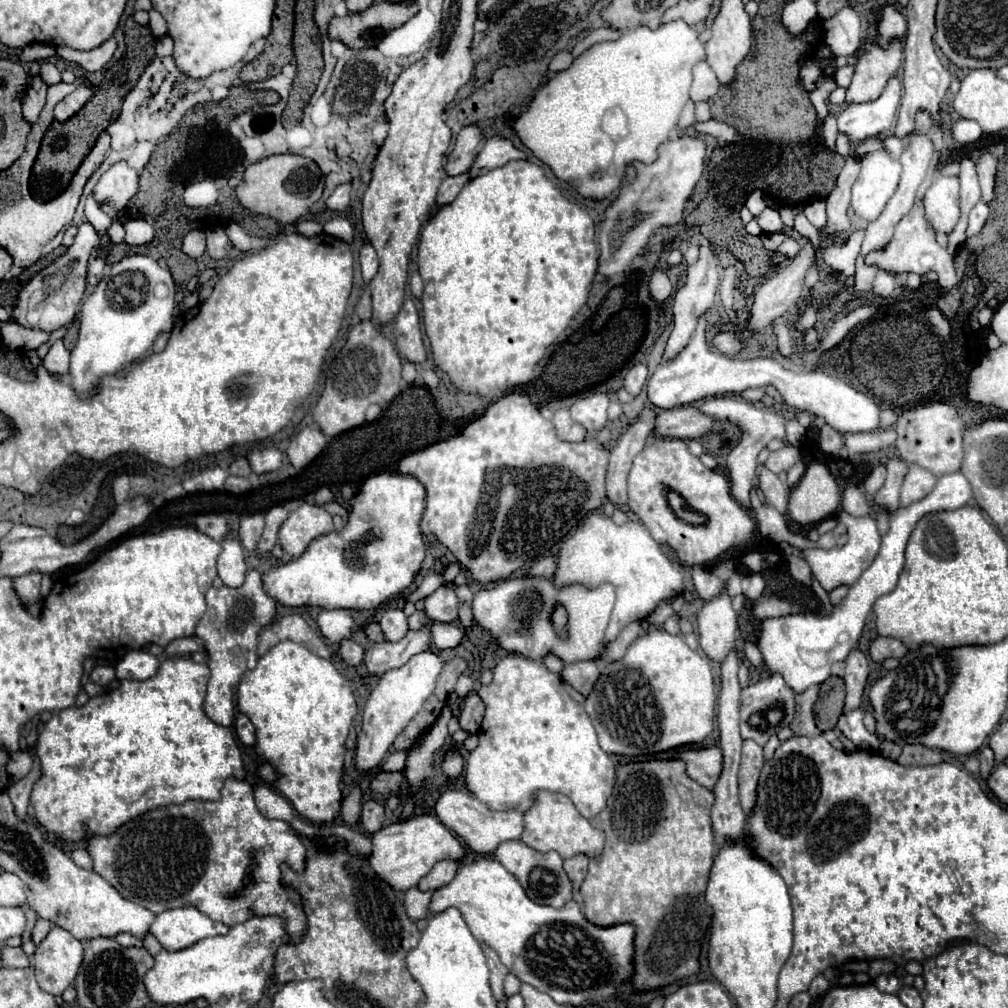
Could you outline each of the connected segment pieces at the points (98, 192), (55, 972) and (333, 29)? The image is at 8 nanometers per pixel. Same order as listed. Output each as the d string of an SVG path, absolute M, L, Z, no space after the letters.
M124 160L112 164L98 180L94 188L94 198L100 204L100 208L116 218L116 212L120 212L130 198L138 192L138 178L140 172L130 168Z
M54 926L38 944L32 958L38 986L52 996L62 994L72 986L82 964L82 956L82 942L60 926Z
M380 2L372 4L360 14L348 14L344 18L332 18L328 36L344 42L348 48L376 46L388 32L406 24L418 12L418 4L394 4Z

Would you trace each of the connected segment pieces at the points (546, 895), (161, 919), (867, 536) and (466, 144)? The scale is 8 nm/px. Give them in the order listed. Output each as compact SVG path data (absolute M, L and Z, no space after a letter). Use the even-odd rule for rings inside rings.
M510 840L510 842L502 842L496 852L494 858L510 872L518 878L518 882L522 884L522 888L526 890L526 896L536 902L536 904L544 904L544 906L554 906L554 908L562 908L566 902L570 902L574 898L572 894L572 880L568 878L568 874L562 868L562 858L556 856L556 852L550 854L542 854L536 852L534 848L526 846L520 840ZM530 874L532 874L532 882L530 882Z
M190 906L158 914L150 928L166 950L184 950L202 938L228 934L228 930L226 924L214 922Z
M838 510L836 520L844 522L848 526L848 542L844 546L834 546L830 550L806 550L806 562L812 568L812 576L816 576L816 580L820 582L820 586L826 592L832 592L838 586L852 586L858 576L864 572L864 568L868 568L868 564L872 564L872 560L876 558L876 552L880 548L880 534L876 530L876 522L870 516L864 518L852 518L848 516L844 510Z
M468 124L458 132L456 146L448 156L446 162L446 174L448 176L458 176L462 172L468 172L476 154L478 154L478 144L482 142L482 130L476 124Z

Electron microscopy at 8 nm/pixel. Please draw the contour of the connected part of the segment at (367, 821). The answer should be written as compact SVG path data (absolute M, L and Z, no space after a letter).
M374 800L366 802L364 808L362 808L360 822L362 822L362 826L366 828L368 834L378 832L382 828L382 822L384 822L384 806L378 804L378 802L374 802Z

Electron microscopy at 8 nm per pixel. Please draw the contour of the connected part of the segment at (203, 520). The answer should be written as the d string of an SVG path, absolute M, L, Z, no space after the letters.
M202 514L196 518L194 524L200 528L200 532L212 536L214 540L224 540L224 536L230 532L226 518L220 514Z

